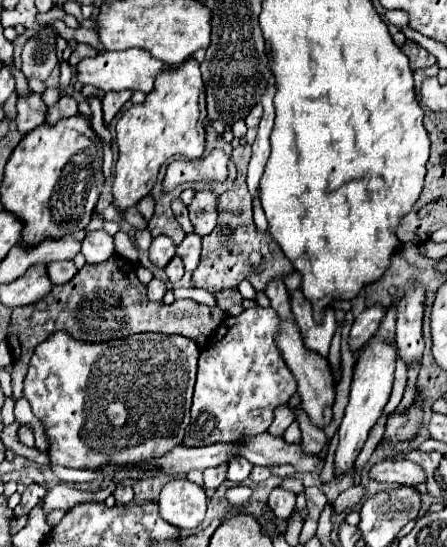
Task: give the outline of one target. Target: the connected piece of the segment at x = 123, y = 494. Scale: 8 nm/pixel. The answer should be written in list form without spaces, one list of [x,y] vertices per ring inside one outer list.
[[[117,484],[113,496],[115,496],[117,504],[129,504],[133,500],[133,490],[127,488],[127,486],[123,486],[123,484]]]

